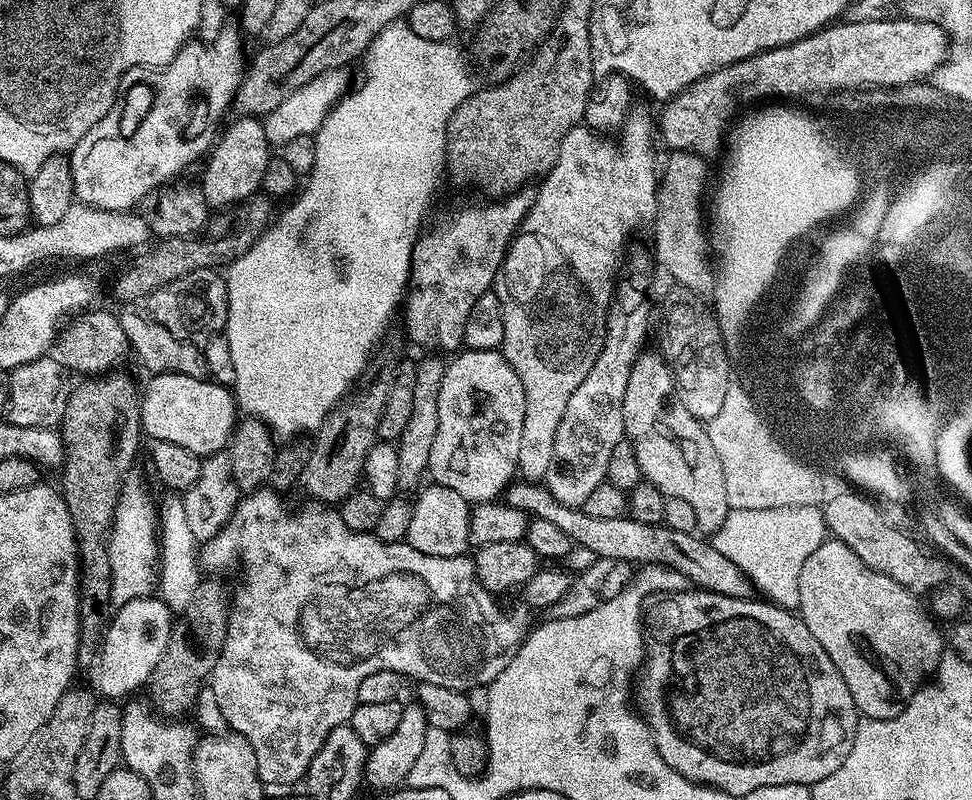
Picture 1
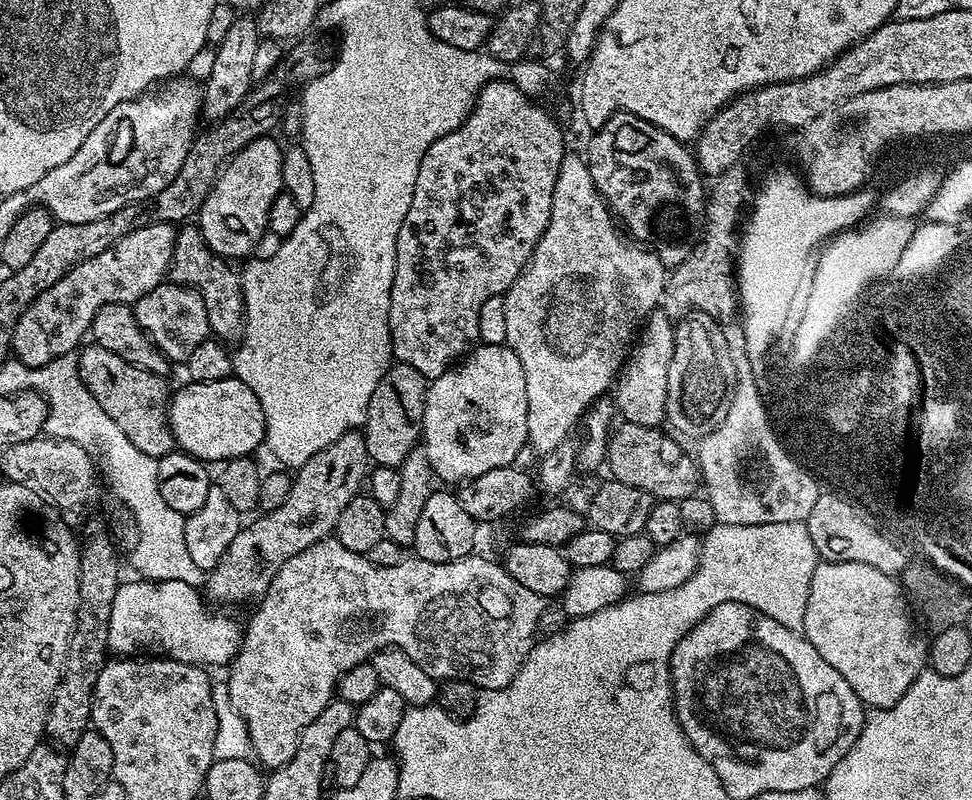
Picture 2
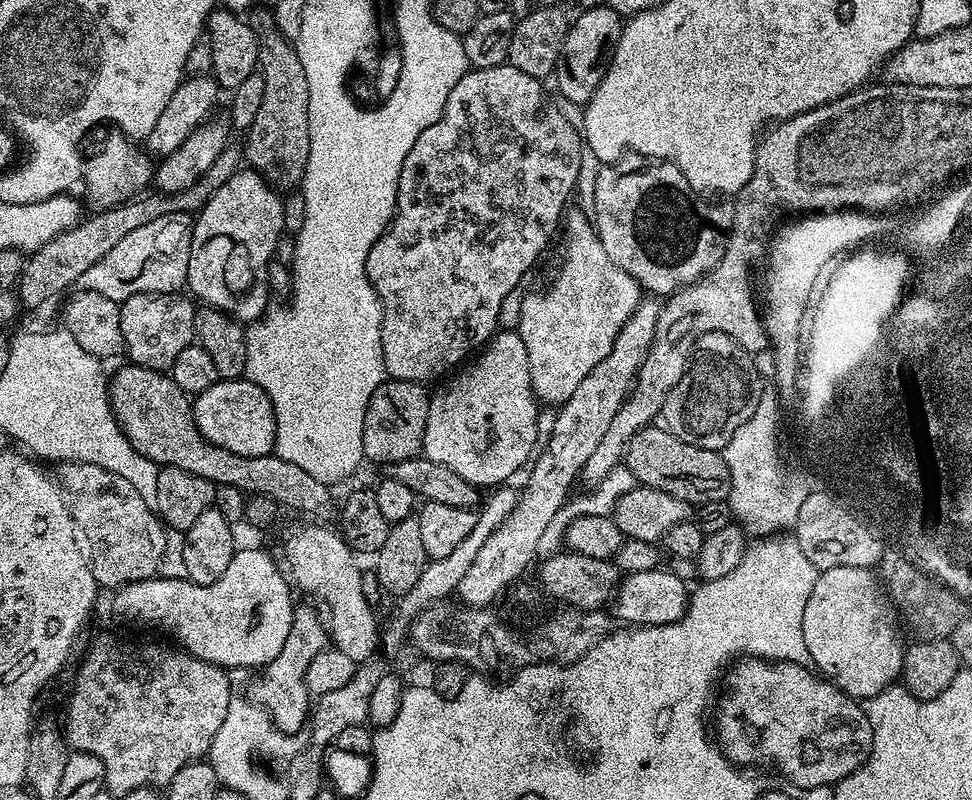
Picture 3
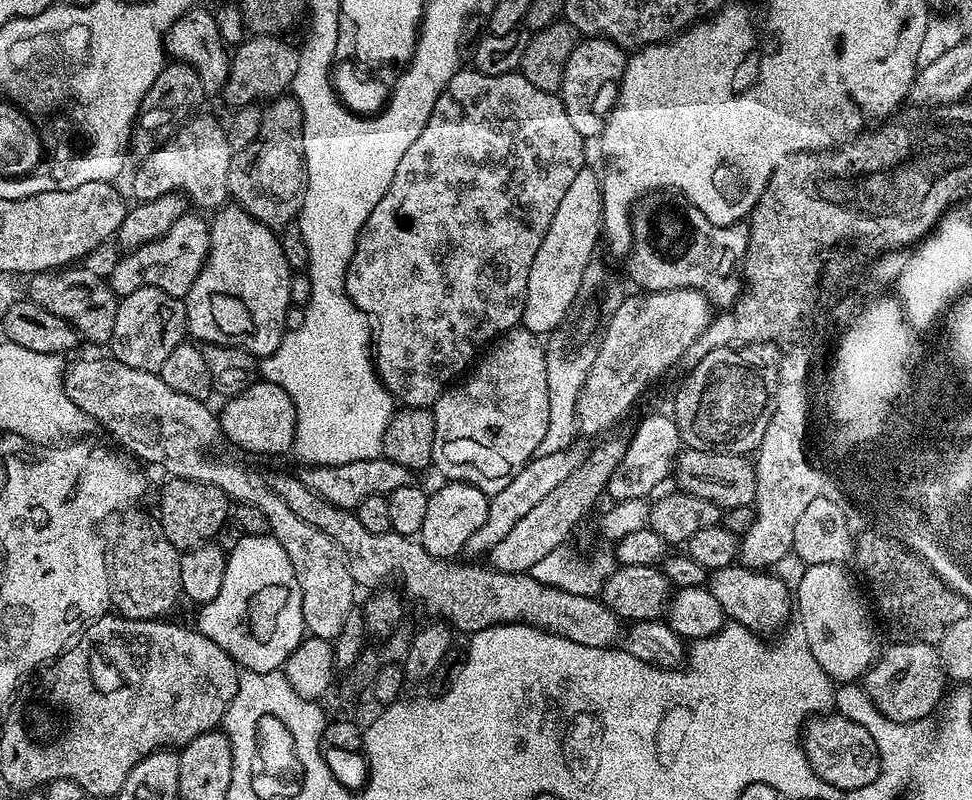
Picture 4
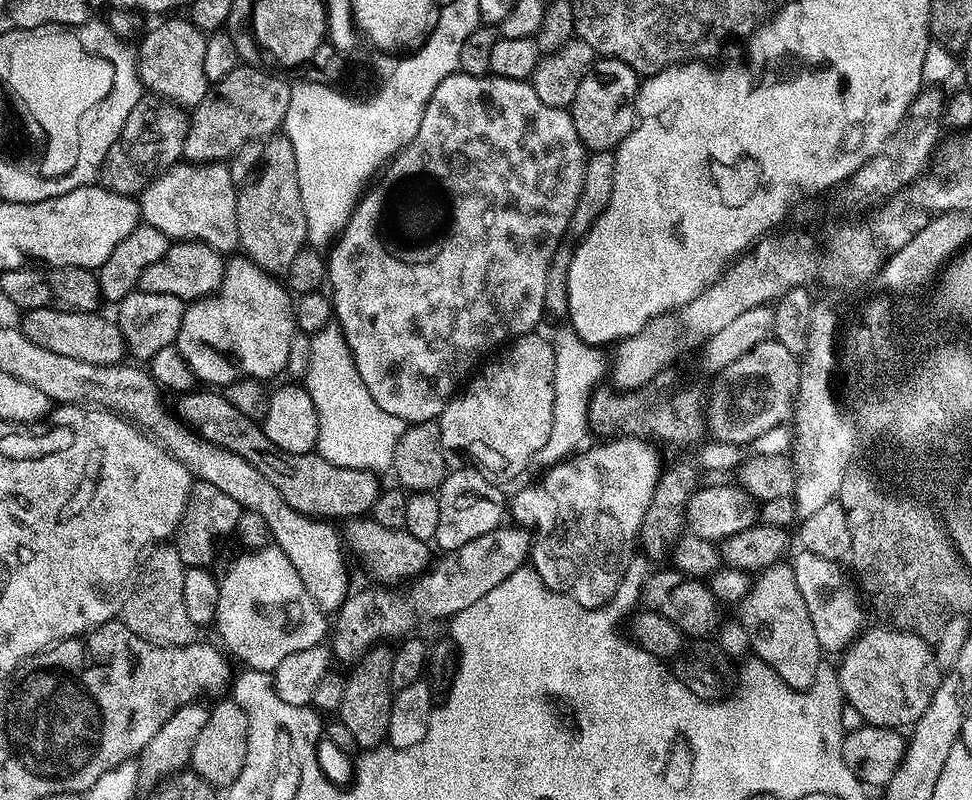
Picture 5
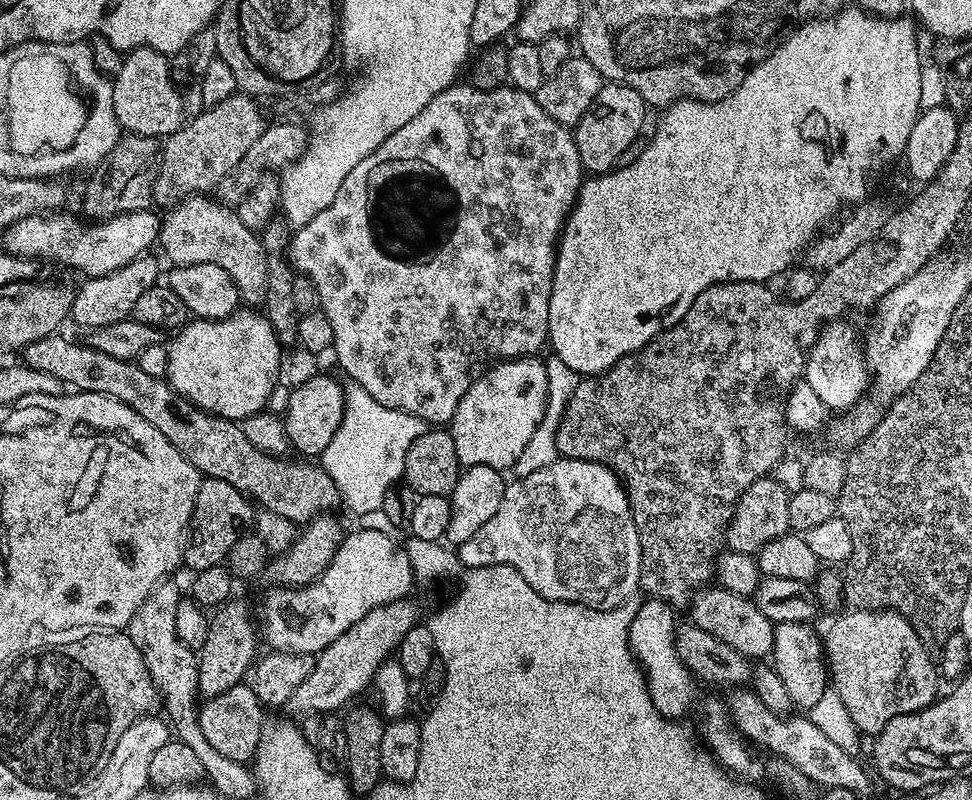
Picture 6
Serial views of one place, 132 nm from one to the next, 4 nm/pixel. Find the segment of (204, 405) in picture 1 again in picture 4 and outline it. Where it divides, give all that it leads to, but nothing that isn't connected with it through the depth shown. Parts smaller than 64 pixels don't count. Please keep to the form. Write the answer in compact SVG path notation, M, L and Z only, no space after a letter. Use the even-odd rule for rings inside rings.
M263 378L257 379L242 394L227 397L223 401L224 409L219 409L220 430L225 441L244 452L253 452L256 456L280 456L292 452L296 415L294 402L282 386Z

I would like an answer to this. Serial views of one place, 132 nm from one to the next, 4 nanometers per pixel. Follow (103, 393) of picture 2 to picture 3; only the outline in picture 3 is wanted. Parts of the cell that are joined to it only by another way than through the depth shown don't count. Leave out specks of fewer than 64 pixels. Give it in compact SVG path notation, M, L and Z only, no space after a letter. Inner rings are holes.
M131 362L125 363L125 368L120 368L116 373L111 373L107 381L108 400L112 403L112 412L116 415L116 421L120 429L126 434L126 438L146 458L150 458L157 466L167 466L186 470L190 474L198 474L198 478L206 478L211 484L217 486L234 486L239 492L248 496L265 496L276 501L277 505L293 508L296 512L305 512L305 517L315 518L320 522L328 522L333 519L338 504L332 501L333 489L329 485L318 482L318 478L306 474L294 462L286 462L275 454L259 456L258 458L246 458L238 454L230 454L230 450L222 450L222 446L214 446L201 434L192 417L192 400L187 392L178 386L178 382L172 380L168 372L155 372L149 368L143 368Z

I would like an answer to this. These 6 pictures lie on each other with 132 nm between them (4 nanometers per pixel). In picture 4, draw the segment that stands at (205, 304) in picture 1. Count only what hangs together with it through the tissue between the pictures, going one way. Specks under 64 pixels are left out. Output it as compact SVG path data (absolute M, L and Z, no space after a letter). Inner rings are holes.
M160 288L134 290L134 294L119 297L114 314L110 356L111 359L122 362L126 366L134 366L134 370L159 373L162 362L166 362L166 357L174 351L174 346L185 343L187 336L188 311L184 309L184 300L181 297L166 294Z

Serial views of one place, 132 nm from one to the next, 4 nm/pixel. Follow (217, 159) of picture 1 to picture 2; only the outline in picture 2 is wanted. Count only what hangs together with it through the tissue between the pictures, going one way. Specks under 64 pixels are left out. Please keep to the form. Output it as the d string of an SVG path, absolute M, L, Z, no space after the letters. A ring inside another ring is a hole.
M271 135L250 142L220 172L198 213L198 227L206 246L218 256L251 257L256 243L268 232L268 215L274 198L282 191L284 148Z

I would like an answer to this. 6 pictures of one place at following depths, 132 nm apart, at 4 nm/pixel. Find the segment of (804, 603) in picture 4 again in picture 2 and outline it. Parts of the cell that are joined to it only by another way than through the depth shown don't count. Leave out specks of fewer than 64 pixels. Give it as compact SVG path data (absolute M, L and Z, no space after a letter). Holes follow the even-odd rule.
M862 562L817 563L810 578L810 598L806 602L806 614L802 634L850 682L850 690L858 694L861 704L869 709L892 708L910 690L910 686L929 663L926 640L916 633L912 620L908 617L910 604L901 585L893 577L874 570L874 566L862 566Z

